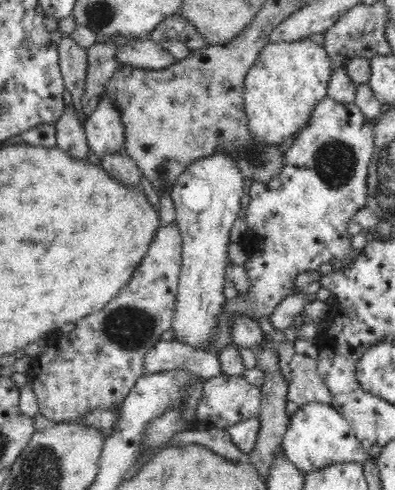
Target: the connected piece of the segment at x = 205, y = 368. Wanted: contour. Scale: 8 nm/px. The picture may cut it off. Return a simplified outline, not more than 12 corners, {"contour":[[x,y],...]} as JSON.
{"contour":[[160,339],[144,372],[186,369],[205,380],[223,373],[218,351]]}

